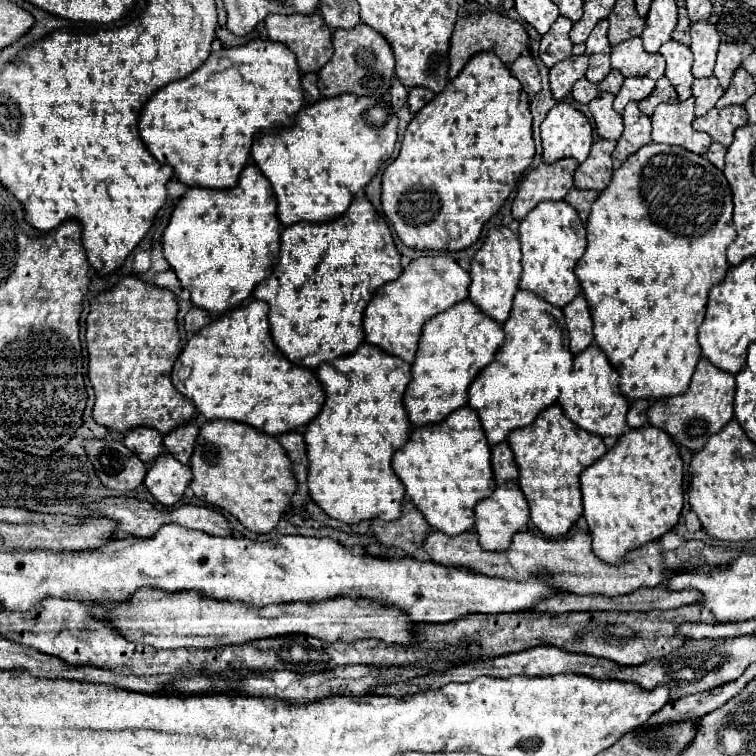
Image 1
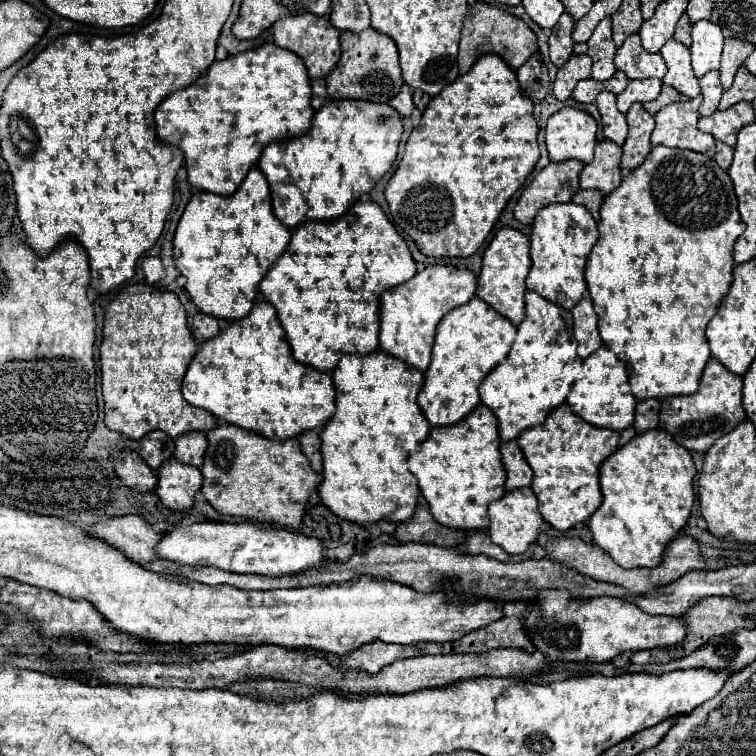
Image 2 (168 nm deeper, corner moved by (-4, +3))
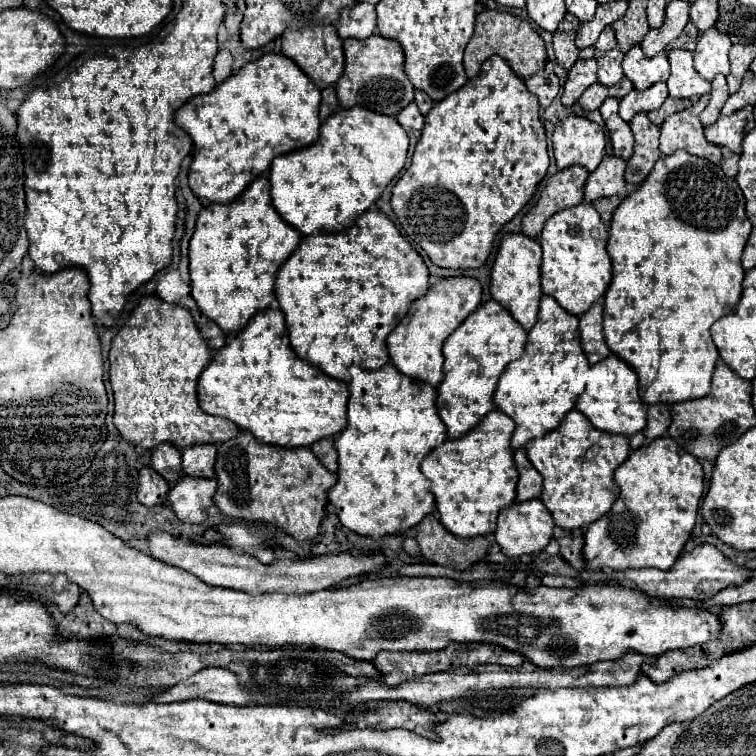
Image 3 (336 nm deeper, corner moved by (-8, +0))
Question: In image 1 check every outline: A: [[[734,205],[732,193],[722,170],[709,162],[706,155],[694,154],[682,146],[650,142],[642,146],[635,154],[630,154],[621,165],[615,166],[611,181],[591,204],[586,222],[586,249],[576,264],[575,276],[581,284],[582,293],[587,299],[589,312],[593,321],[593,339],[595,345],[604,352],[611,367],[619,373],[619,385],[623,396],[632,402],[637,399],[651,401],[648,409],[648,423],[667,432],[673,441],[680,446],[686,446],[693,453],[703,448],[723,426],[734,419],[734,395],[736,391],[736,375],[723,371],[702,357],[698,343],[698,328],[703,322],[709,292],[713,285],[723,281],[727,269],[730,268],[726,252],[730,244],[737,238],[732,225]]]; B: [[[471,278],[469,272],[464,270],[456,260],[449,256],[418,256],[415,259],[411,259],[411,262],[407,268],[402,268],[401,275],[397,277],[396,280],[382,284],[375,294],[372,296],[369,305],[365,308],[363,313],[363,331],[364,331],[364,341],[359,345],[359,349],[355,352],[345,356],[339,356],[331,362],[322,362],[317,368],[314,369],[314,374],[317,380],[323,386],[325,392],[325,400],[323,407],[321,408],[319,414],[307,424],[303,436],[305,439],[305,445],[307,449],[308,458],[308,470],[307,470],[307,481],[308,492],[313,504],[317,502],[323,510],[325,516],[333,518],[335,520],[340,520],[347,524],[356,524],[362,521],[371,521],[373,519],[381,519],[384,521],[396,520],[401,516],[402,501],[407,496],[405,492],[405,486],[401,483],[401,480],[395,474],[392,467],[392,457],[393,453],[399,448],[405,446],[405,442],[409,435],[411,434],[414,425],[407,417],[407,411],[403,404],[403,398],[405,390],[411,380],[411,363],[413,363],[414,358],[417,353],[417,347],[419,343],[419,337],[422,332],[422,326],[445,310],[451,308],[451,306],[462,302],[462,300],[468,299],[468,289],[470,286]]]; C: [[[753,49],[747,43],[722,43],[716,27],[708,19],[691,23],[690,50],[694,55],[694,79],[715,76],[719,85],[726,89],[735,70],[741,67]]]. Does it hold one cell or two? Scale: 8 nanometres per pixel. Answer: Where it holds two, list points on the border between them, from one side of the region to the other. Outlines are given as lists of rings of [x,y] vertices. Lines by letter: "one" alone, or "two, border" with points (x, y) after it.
A: two, border (701, 356), (683, 393), (660, 397), (651, 402)
B: two, border (364, 341), (401, 357), (410, 365)
C: two, border (721, 42), (718, 46), (713, 66), (714, 75)

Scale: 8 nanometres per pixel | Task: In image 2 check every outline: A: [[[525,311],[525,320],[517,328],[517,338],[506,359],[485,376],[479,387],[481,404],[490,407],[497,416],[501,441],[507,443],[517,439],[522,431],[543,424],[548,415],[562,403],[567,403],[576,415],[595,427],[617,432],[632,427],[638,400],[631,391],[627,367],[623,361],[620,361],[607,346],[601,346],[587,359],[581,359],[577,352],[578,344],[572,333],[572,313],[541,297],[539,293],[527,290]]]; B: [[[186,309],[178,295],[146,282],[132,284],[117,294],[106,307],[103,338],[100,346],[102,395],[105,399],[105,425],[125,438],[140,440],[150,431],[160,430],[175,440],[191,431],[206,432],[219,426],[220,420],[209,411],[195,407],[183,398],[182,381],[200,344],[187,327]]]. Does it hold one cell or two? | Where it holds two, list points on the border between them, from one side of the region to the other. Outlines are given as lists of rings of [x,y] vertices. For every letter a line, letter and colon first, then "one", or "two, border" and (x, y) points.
A: two, border (583, 359), (582, 376), (566, 394), (566, 402)
B: one

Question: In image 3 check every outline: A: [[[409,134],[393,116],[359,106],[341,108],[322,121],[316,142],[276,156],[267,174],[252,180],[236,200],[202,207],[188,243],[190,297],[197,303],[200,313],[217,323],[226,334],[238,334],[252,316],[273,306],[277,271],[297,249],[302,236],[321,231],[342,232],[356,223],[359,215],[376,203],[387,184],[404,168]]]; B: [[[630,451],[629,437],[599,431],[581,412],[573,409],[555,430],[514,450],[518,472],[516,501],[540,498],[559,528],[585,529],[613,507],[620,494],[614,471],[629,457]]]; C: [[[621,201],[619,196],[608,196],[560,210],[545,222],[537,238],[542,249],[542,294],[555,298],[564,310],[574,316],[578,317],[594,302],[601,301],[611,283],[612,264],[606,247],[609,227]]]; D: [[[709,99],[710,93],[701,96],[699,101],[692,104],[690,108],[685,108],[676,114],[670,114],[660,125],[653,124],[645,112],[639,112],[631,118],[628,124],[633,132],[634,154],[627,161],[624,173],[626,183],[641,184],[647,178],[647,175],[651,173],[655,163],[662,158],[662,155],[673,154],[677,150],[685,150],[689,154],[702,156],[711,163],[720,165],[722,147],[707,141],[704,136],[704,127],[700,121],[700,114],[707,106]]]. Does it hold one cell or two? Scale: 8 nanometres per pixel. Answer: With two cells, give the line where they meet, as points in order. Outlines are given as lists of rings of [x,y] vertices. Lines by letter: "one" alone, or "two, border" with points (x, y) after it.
A: two, border (267, 174), (270, 202), (274, 209), (302, 235)
B: two, border (524, 447), (528, 460), (542, 478), (540, 497)
C: two, border (590, 203), (600, 216), (608, 228)
D: two, border (660, 125), (659, 151), (662, 154)

